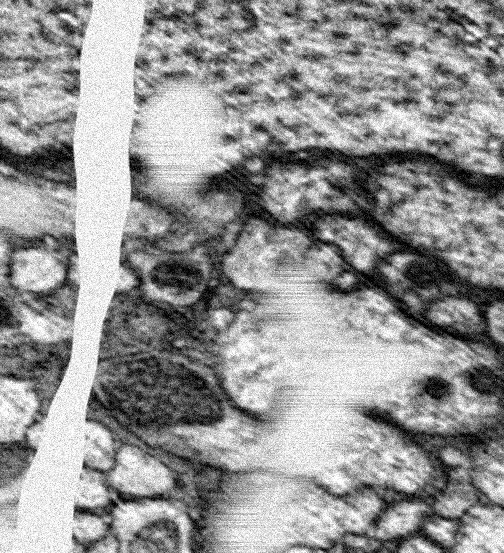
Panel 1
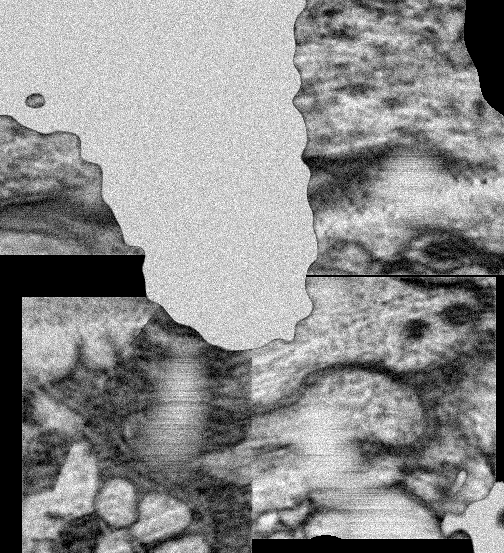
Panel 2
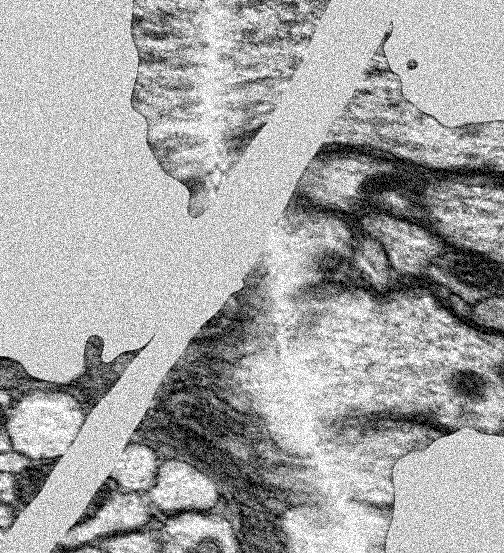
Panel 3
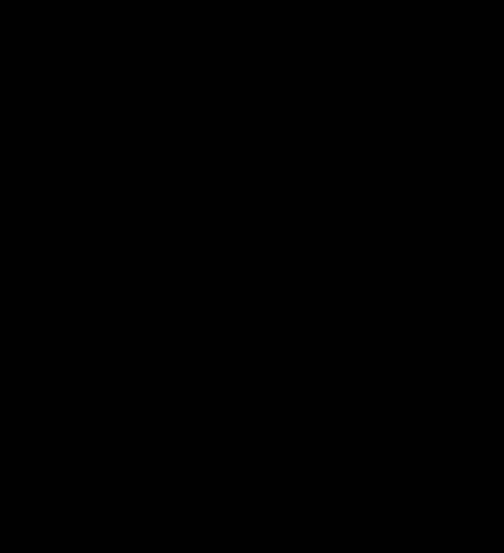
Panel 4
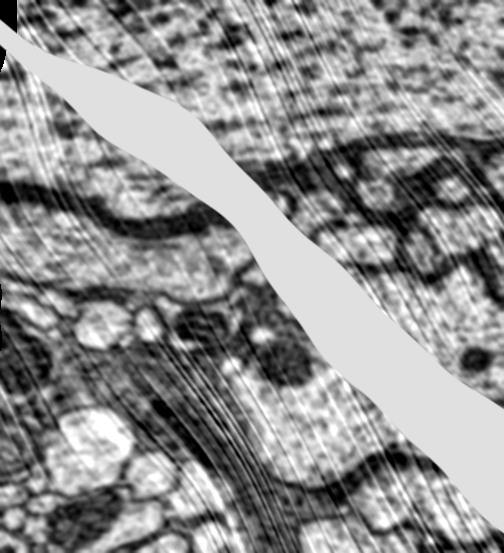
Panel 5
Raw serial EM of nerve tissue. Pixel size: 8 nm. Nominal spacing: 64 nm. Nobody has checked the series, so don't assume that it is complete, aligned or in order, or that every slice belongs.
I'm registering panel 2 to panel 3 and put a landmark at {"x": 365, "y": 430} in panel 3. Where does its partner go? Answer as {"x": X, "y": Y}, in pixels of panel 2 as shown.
{"x": 334, "y": 385}

